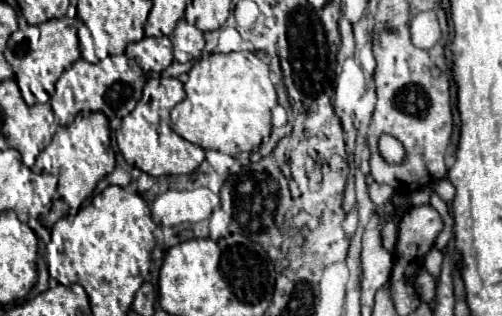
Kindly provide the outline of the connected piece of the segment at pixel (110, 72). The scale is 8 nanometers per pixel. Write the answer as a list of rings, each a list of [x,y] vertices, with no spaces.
[[[124,54],[108,56],[96,64],[90,64],[80,58],[56,82],[56,92],[50,98],[50,106],[58,118],[58,124],[62,126],[72,124],[76,114],[82,110],[104,112],[110,118],[110,122],[118,122],[126,114],[130,114],[138,104],[138,100],[142,98],[144,82],[146,82],[146,76],[140,70],[140,66]]]

